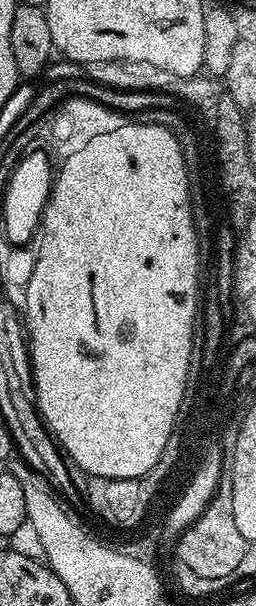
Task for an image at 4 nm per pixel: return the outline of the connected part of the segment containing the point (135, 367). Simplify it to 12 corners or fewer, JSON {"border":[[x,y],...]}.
{"border":[[137,120],[54,174],[40,417],[141,478],[189,384],[184,148]]}

